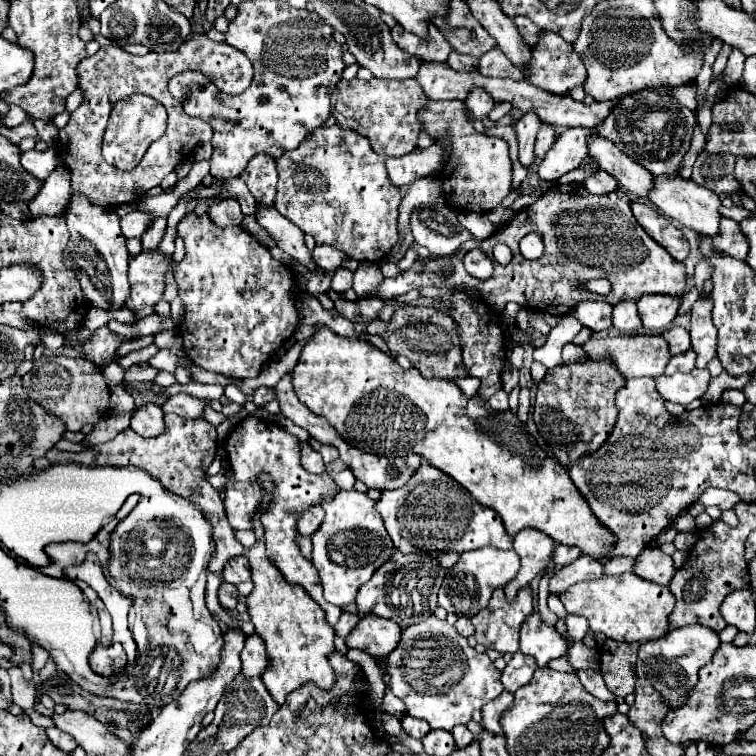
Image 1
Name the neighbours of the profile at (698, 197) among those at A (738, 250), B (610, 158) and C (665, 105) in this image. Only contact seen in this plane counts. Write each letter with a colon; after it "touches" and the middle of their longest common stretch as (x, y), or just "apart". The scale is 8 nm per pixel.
A: touches (719, 229)
B: touches (652, 188)
C: touches (665, 175)

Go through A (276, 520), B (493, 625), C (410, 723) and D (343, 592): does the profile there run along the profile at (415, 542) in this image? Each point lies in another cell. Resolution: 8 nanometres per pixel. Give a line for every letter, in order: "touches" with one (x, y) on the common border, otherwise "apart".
A: apart
B: apart
C: apart
D: touches (384, 525)

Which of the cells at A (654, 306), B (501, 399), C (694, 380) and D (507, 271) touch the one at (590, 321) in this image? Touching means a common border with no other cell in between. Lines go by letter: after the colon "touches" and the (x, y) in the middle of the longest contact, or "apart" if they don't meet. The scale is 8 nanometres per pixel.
A: apart
B: apart
C: apart
D: touches (592, 299)

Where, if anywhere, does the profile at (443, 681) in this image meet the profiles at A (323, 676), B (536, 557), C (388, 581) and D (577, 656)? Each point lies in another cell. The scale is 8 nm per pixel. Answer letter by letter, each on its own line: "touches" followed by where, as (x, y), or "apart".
A: apart
B: apart
C: touches (417, 622)
D: apart

